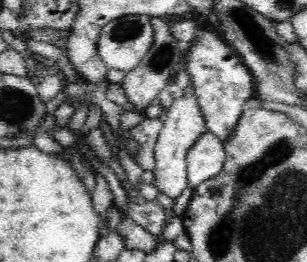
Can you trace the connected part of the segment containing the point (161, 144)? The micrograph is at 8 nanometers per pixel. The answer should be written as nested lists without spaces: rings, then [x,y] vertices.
[[[193,83],[184,91],[183,97],[175,100],[169,107],[169,111],[166,113],[167,119],[165,119],[161,128],[161,134],[155,149],[154,184],[152,185],[158,189],[158,192],[161,191],[173,199],[177,199],[189,185],[187,154],[207,130],[204,116],[194,93]]]

